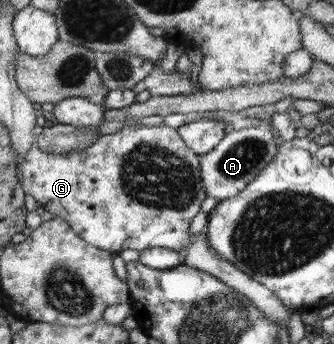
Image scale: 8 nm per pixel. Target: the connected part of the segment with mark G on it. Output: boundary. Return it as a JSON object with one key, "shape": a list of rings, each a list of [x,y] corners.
{"shape":[[[140,122],[130,125],[124,125],[122,130],[100,135],[93,142],[88,150],[76,151],[66,155],[56,155],[56,153],[42,152],[35,143],[28,154],[20,159],[17,166],[21,169],[21,181],[26,195],[32,195],[40,203],[41,212],[45,216],[58,216],[67,220],[71,228],[89,244],[94,247],[103,248],[104,251],[113,251],[118,254],[124,249],[135,249],[136,251],[150,250],[155,248],[171,249],[177,252],[184,252],[185,247],[191,243],[192,233],[190,232],[190,222],[193,217],[198,215],[200,205],[206,199],[207,190],[203,186],[202,165],[199,163],[199,156],[188,148],[184,143],[178,129],[167,126],[162,123],[159,126],[146,126]]]}

